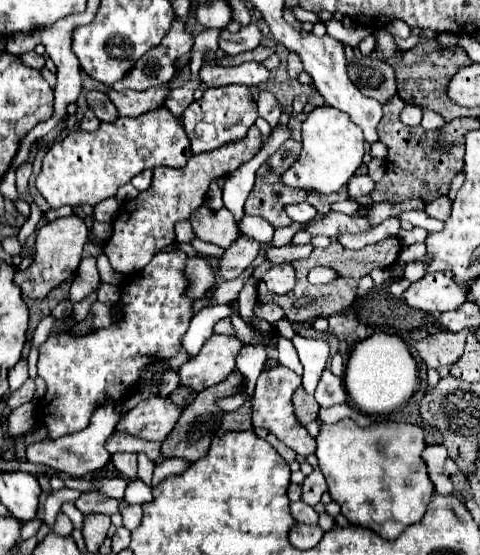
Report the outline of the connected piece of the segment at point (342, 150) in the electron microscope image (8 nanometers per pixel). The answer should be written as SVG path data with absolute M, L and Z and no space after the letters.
M321 106L309 112L307 120L301 124L301 136L303 136L303 150L299 160L285 172L281 174L281 182L289 188L299 188L307 190L319 196L325 194L335 194L347 182L355 176L357 168L363 162L363 132L357 128L345 112L331 108L331 106Z

